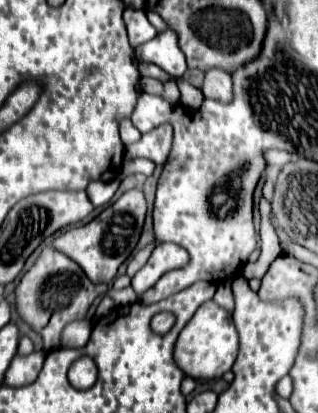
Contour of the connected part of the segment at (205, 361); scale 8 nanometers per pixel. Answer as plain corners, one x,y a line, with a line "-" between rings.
205,301
179,333
173,349
173,359
175,365
191,379
219,379
223,377
223,371
229,371
233,367
237,351
239,337
231,321
231,315
225,309
221,309
215,301

